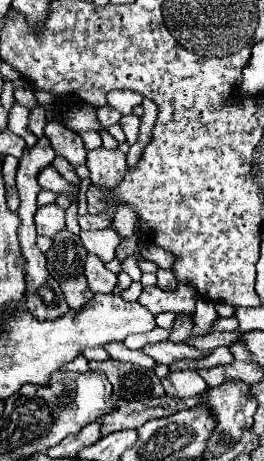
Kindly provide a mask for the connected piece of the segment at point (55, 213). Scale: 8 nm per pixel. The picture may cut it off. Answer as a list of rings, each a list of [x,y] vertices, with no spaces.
[[[57,204],[41,206],[35,214],[35,224],[37,224],[37,234],[53,238],[57,232],[65,230],[65,210],[59,208]]]

